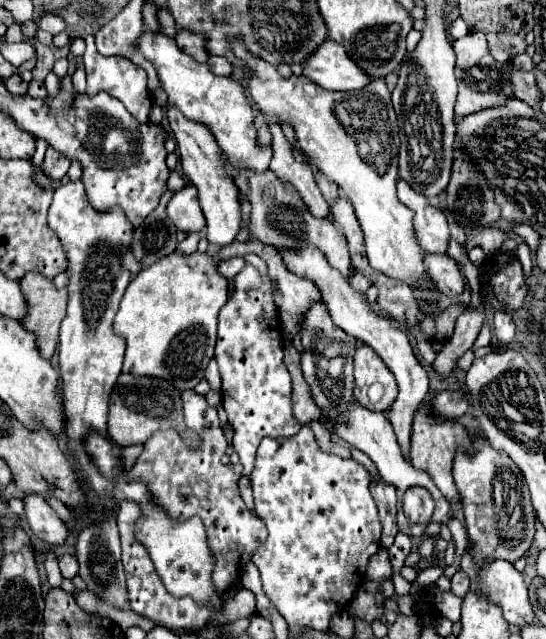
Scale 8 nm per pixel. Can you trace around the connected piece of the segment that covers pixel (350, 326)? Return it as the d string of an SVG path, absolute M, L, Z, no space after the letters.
M306 246L306 248L298 248L298 250L280 250L280 252L284 256L286 266L292 272L296 272L298 276L310 278L312 282L318 284L334 324L338 324L346 334L354 336L358 342L370 346L384 360L384 364L390 368L390 372L394 374L394 378L398 382L398 398L394 400L394 404L392 404L392 408L388 412L388 420L392 422L402 452L408 458L408 462L410 462L412 419L414 418L414 412L416 412L416 406L420 406L420 402L426 398L426 394L430 390L430 382L428 382L426 370L416 360L406 334L402 330L394 328L382 316L378 316L376 310L366 302L364 292L352 290L350 280L342 278L338 270L332 270L332 266L326 262L324 254L318 248Z

